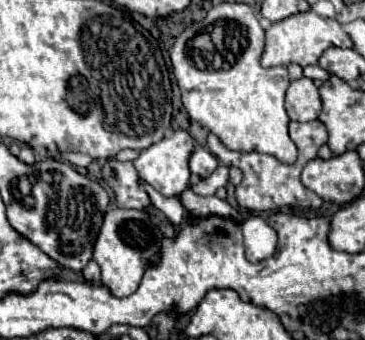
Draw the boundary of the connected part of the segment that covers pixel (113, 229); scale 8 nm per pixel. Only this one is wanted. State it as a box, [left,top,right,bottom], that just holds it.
[93,208,163,298]

